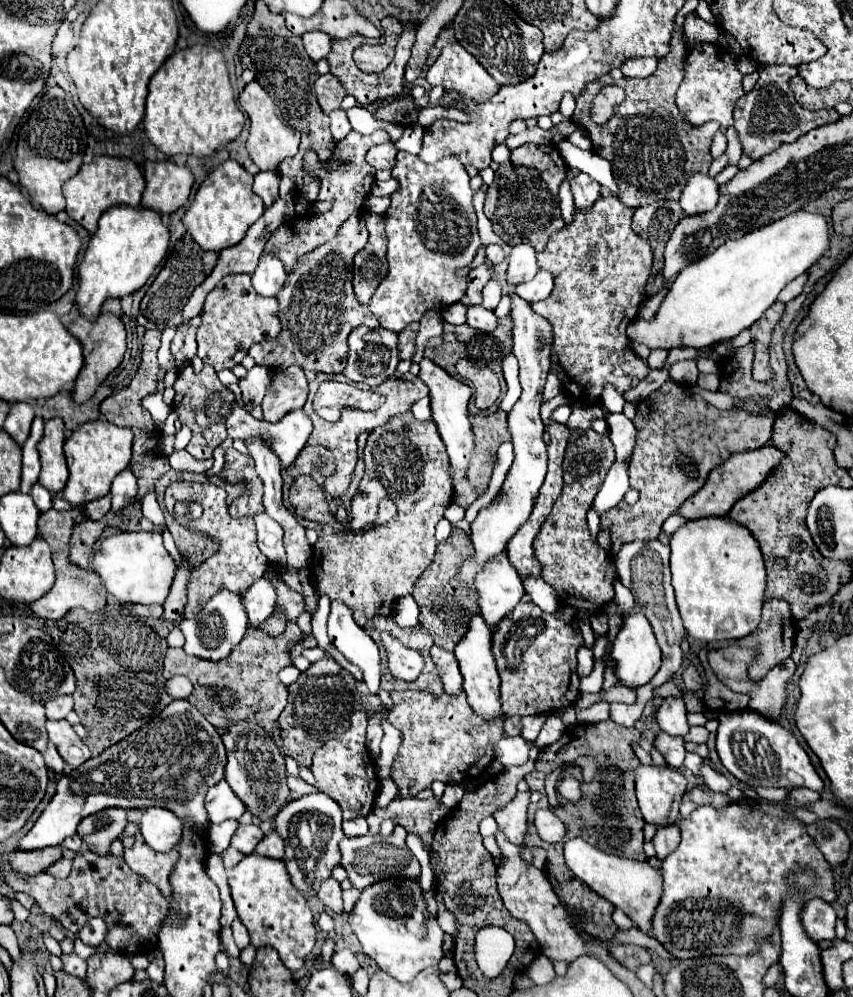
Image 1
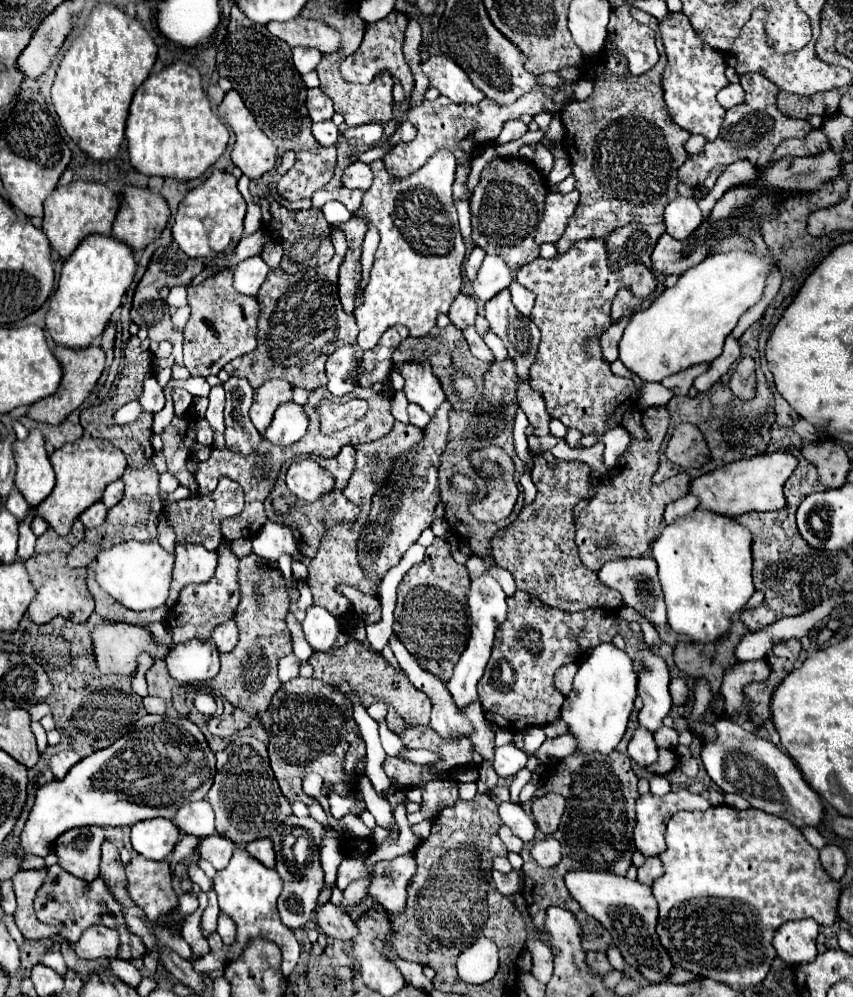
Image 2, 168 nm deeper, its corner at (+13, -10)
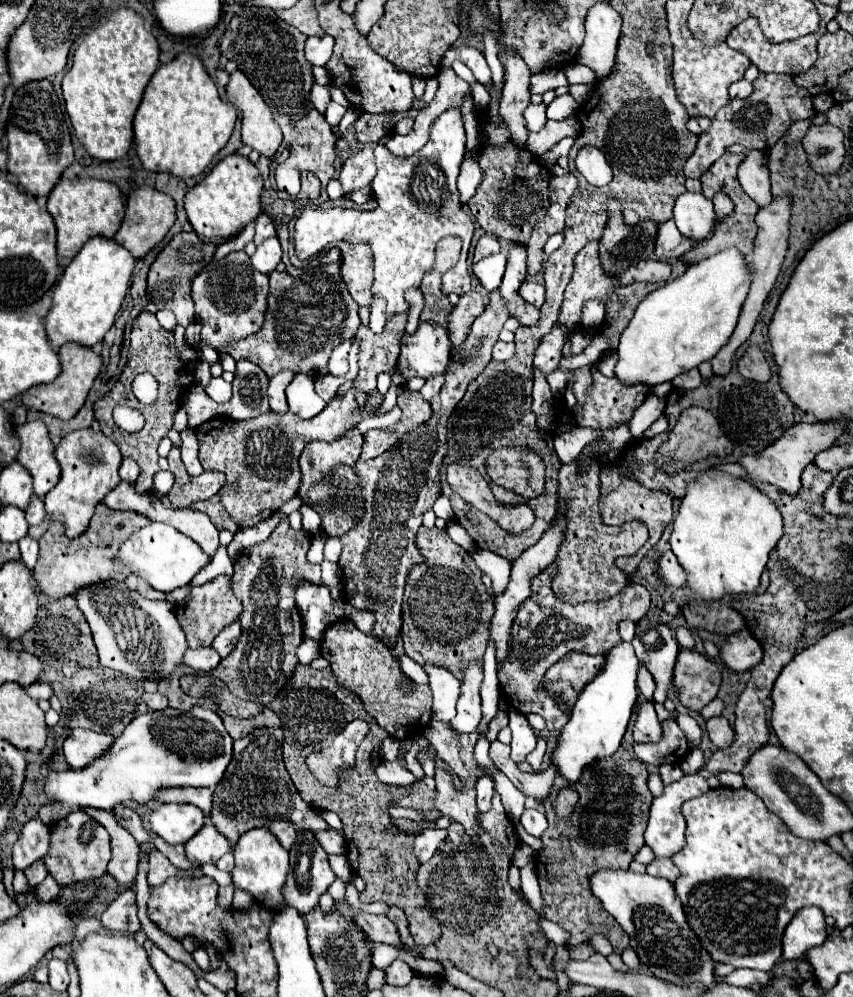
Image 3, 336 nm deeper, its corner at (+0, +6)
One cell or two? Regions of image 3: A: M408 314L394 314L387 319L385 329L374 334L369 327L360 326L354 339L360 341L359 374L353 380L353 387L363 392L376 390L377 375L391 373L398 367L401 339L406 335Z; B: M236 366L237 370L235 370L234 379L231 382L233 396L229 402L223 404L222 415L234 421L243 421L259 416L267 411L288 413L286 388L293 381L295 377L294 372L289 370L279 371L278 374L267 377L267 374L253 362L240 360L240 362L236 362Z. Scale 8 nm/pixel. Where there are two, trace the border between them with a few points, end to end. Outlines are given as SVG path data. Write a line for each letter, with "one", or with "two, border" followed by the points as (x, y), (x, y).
A: one
B: two, border (268, 377), (266, 396), (270, 410)

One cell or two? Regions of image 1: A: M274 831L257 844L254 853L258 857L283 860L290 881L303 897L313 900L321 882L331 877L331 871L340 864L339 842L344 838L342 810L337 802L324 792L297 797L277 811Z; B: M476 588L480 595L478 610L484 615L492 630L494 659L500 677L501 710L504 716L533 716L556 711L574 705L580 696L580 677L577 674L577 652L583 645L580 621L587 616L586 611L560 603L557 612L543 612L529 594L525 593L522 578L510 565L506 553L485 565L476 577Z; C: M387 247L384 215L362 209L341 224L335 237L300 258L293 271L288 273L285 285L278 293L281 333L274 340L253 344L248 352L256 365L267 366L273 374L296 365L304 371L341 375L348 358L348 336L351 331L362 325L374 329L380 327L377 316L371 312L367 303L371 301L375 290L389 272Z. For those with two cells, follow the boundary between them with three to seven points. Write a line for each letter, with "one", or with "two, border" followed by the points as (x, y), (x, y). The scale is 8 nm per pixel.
A: two, border (274, 831), (283, 843), (282, 859)
B: two, border (525, 593), (514, 608), (493, 628), (493, 631)
C: two, border (370, 213), (365, 222), (367, 241), (353, 257), (351, 277), (355, 296), (366, 304)

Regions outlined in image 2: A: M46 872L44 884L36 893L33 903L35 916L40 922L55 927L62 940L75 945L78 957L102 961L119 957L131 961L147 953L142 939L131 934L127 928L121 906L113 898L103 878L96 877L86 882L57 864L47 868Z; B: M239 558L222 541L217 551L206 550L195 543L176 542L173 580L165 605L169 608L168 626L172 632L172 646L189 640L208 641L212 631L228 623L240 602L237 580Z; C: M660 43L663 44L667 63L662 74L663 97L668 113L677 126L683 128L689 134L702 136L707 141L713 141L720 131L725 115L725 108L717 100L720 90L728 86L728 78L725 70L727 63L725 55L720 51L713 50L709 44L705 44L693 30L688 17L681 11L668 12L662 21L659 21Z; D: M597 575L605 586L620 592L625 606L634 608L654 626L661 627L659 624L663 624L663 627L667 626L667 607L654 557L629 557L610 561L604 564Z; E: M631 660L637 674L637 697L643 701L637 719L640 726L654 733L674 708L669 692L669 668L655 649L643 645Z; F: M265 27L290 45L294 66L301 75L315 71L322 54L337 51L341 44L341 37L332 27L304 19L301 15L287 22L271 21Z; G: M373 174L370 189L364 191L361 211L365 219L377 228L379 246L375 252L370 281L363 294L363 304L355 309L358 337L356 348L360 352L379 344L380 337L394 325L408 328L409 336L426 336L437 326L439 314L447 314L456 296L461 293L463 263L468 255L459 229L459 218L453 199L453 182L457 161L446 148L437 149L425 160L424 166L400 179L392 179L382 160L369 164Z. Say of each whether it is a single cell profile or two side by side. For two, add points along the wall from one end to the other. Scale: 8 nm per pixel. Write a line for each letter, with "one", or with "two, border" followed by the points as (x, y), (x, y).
A: two, border (75, 944), (88, 927), (97, 924), (108, 925), (118, 932), (119, 956)
B: two, border (217, 551), (218, 559), (213, 575), (205, 582), (187, 584), (169, 609)
C: one
D: one
E: one
F: two, border (291, 47), (298, 45), (314, 47), (321, 54)
G: one

